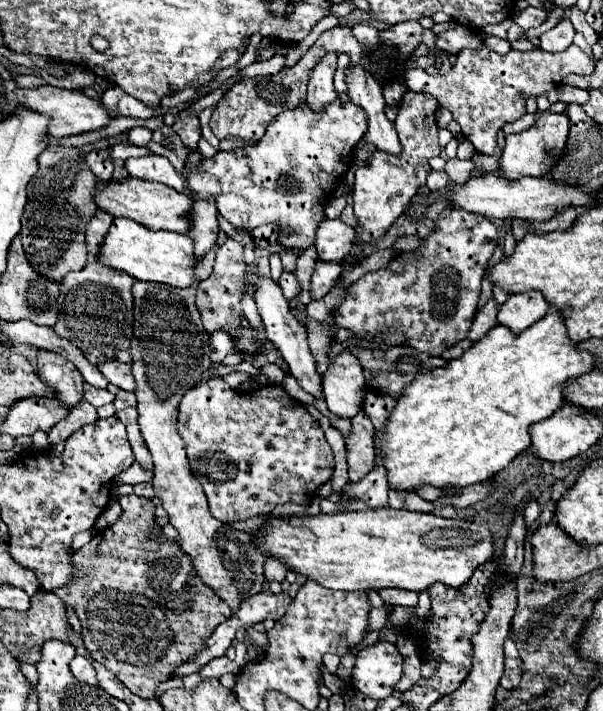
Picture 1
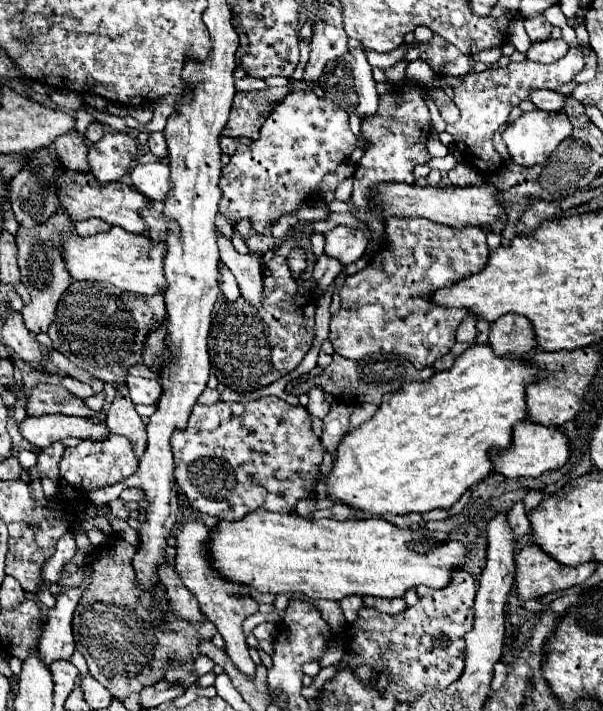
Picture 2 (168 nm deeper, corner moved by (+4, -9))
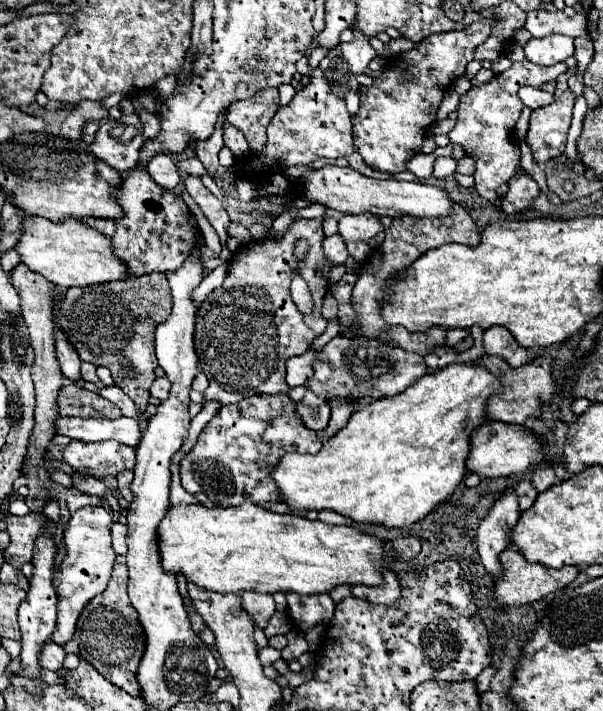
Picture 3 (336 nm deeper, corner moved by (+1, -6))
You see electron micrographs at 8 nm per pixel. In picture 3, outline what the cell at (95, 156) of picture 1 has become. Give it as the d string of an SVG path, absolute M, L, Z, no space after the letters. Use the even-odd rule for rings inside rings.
M137 114L121 116L119 120L107 118L99 132L95 134L93 144L89 150L107 166L115 168L117 172L125 174L137 166L139 150L145 142L143 138L143 124Z

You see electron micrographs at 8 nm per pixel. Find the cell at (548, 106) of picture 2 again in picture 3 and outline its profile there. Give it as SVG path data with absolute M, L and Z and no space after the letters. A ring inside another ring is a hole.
M523 86L523 88L519 90L519 98L521 98L521 102L523 102L525 106L529 106L531 110L543 108L543 106L547 106L547 104L553 102L553 94L545 92L545 90L541 90L541 88L533 88L533 86Z

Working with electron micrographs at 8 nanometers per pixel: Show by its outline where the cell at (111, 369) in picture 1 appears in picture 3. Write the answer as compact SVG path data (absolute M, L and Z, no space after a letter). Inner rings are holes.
M157 378L151 388L149 388L149 394L159 398L159 400L165 400L169 396L169 380L167 378Z

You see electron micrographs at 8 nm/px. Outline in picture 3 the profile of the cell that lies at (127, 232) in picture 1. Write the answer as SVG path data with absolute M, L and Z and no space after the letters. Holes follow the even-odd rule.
M31 216L23 222L23 226L25 232L15 246L21 256L21 262L27 264L33 272L45 276L49 282L57 284L59 288L89 286L129 278L127 266L123 266L119 258L111 254L111 238L99 234L97 230L91 230L89 226L83 226L83 222L75 218L51 222L47 218Z

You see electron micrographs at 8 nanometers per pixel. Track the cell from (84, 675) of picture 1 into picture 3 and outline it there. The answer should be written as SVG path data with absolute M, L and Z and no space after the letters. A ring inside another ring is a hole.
M47 642L43 646L43 654L41 654L41 666L47 670L63 670L63 662L65 662L65 650L55 644L55 642Z

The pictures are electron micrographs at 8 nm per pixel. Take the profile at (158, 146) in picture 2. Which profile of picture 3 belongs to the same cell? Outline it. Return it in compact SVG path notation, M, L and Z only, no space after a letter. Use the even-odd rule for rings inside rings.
M141 112L141 114L139 114L139 118L141 118L143 126L145 126L143 136L145 136L145 138L149 138L149 140L153 140L153 138L159 134L159 130L161 130L159 118L157 118L155 114L149 114L149 112Z

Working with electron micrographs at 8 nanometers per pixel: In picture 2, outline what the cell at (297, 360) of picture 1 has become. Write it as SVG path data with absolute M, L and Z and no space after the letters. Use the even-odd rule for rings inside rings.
M216 229L216 239L218 239L218 249L220 249L220 259L234 273L234 277L240 285L240 293L248 299L250 305L260 307L260 297L262 297L262 263L260 263L260 259L240 255L234 249L232 241L228 237L224 237L218 229Z

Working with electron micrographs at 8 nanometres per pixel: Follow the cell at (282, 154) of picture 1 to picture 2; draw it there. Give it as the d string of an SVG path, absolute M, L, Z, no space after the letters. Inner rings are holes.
M292 91L264 121L260 139L244 149L240 145L230 157L230 163L222 167L220 213L232 225L248 217L254 231L266 229L268 223L280 219L280 215L298 211L322 177L344 163L356 147L358 137L350 131L344 109L328 97Z

